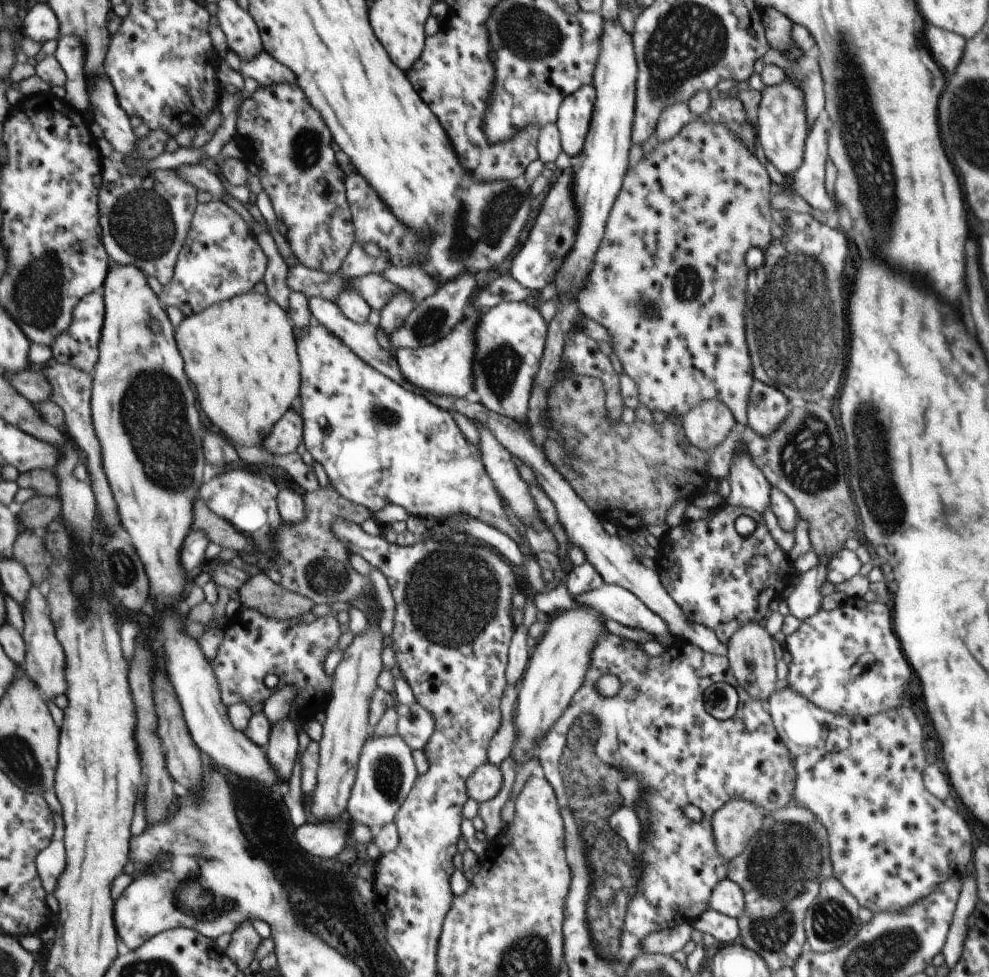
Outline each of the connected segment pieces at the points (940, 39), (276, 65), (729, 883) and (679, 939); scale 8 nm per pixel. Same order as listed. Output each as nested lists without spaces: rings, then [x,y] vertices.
[[[927,25],[927,42],[931,42],[931,54],[935,54],[935,62],[943,66],[943,70],[954,72],[961,58],[965,55],[966,40],[958,34]]]
[[[263,51],[257,58],[242,64],[242,74],[253,78],[263,87],[270,87],[281,83],[297,83],[297,75],[291,67],[276,60],[267,51]]]
[[[725,877],[714,886],[709,899],[711,910],[736,919],[742,913],[743,907],[743,893],[735,881]]]
[[[683,923],[657,931],[655,934],[649,934],[649,936],[643,938],[641,944],[643,952],[671,955],[677,950],[682,950],[684,944],[691,938],[691,930],[690,924]]]

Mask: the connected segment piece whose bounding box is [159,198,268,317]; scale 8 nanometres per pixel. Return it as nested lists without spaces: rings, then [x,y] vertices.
[[[213,198],[207,203],[197,205],[187,240],[183,250],[180,250],[175,276],[159,294],[160,301],[163,306],[175,306],[190,317],[211,308],[214,304],[249,292],[265,278],[267,268],[268,256],[261,248],[258,235],[251,232],[245,218],[231,206],[227,206],[223,200]]]

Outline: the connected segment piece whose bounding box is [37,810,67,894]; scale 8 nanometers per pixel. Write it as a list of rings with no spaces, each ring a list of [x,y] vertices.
[[[55,812],[56,831],[50,847],[38,856],[38,873],[41,875],[46,891],[54,894],[56,891],[61,872],[67,868],[67,848],[65,848],[65,820],[63,816]]]

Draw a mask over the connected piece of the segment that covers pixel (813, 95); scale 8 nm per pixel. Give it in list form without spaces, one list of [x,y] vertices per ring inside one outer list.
[[[769,49],[761,57],[763,63],[775,64],[784,70],[786,77],[795,78],[803,90],[807,90],[807,124],[813,124],[824,108],[822,78],[816,58],[801,56],[796,61],[788,61],[780,52]]]

